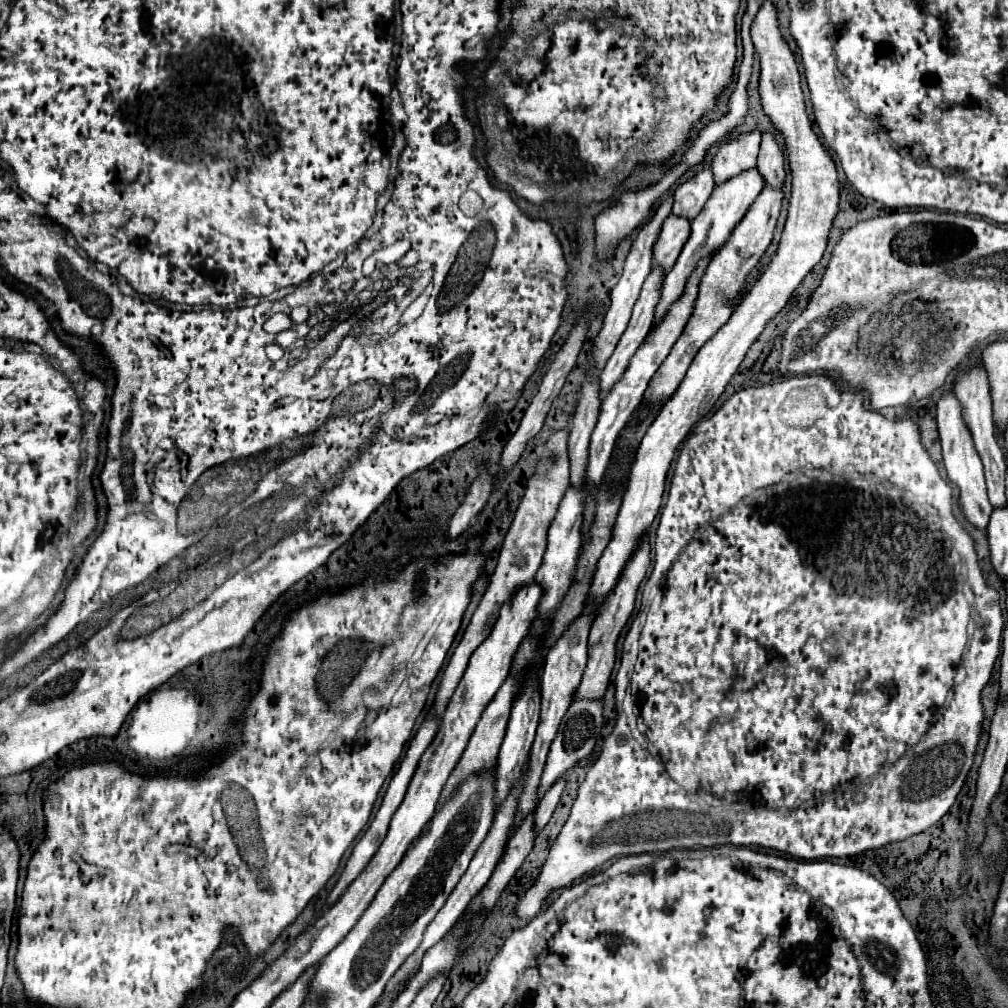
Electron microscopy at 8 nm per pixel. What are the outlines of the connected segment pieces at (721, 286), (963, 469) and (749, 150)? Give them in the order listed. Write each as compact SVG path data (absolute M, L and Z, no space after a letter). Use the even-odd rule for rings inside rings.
M766 184L762 194L758 194L758 198L752 202L750 210L746 212L746 218L742 218L742 222L738 222L738 226L734 226L724 248L710 262L704 278L702 278L702 284L700 284L700 294L698 294L694 312L692 312L682 336L676 340L670 354L666 356L666 360L662 362L662 366L658 368L658 372L654 374L654 378L648 384L648 390L644 396L646 396L646 402L650 402L650 406L654 402L658 402L660 398L674 394L674 390L680 386L696 352L704 346L704 342L708 342L718 332L718 328L722 328L728 322L730 314L734 312L734 306L736 306L734 298L738 296L742 282L746 280L750 270L758 266L760 258L764 256L764 252L768 250L768 246L772 242L776 222L778 222L780 210L782 210L782 200L784 200L782 186L776 188L776 186Z
M942 392L940 400L938 400L938 432L940 432L940 440L942 440L942 454L944 454L944 466L948 472L948 478L960 488L960 506L962 512L966 514L966 518L978 526L980 530L986 530L988 520L990 520L990 512L992 506L988 502L988 494L986 494L986 482L984 482L984 468L982 468L982 460L974 448L974 440L972 434L964 422L962 416L962 406L956 398L954 392Z
M754 128L750 132L740 134L736 140L730 140L720 146L712 160L712 172L716 178L716 184L752 168L758 158L760 150L760 128Z

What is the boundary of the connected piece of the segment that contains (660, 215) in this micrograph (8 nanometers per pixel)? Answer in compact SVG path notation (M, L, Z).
M670 194L670 196L666 196L666 198L656 206L654 216L652 216L652 218L650 218L642 228L640 228L638 236L636 236L634 242L632 242L630 254L628 254L626 264L624 264L624 274L622 274L620 282L614 286L614 290L612 290L612 294L610 294L612 304L610 304L610 308L608 308L608 312L606 312L604 326L602 326L600 334L596 336L596 340L594 340L594 348L592 348L592 352L590 352L590 356L592 356L592 358L590 358L590 370L602 372L604 364L608 362L610 354L614 352L614 346L618 344L618 340L622 338L622 334L624 334L624 330L626 330L626 326L628 326L628 320L630 320L630 314L632 314L634 302L638 300L638 294L640 294L642 282L646 280L646 276L648 276L650 270L652 270L652 250L654 250L654 244L656 244L658 234L660 234L660 230L662 230L662 222L672 214L672 202L674 202L672 198L674 198L674 196Z

